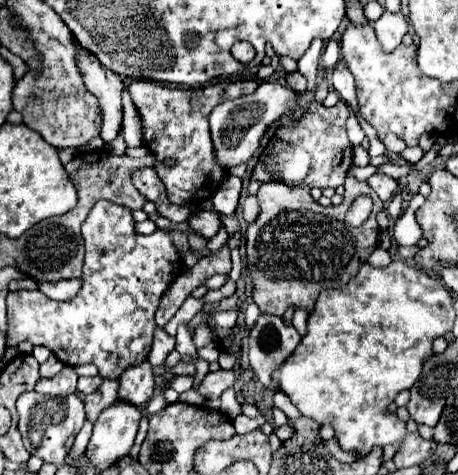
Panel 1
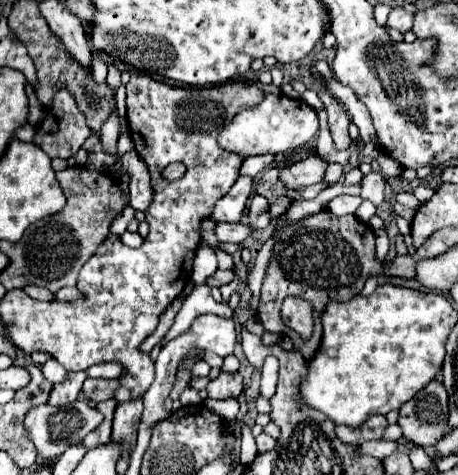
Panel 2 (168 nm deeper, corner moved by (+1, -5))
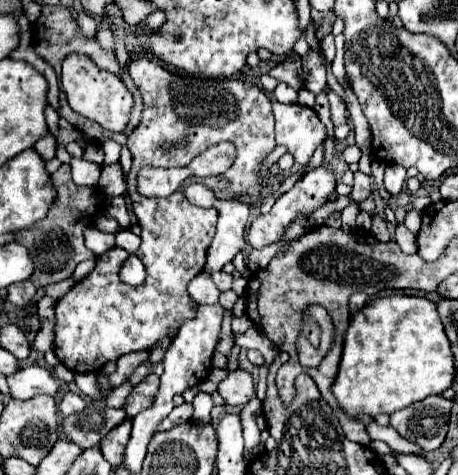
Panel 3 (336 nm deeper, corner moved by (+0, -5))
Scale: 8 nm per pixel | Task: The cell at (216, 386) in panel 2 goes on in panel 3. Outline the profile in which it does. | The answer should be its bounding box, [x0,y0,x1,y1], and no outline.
[217,371,255,405]

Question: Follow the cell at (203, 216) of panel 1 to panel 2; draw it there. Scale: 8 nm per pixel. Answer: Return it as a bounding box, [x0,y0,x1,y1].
[216,223,252,243]

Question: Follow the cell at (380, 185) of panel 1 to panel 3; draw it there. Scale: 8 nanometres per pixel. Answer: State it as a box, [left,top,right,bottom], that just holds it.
[349,171,373,203]

